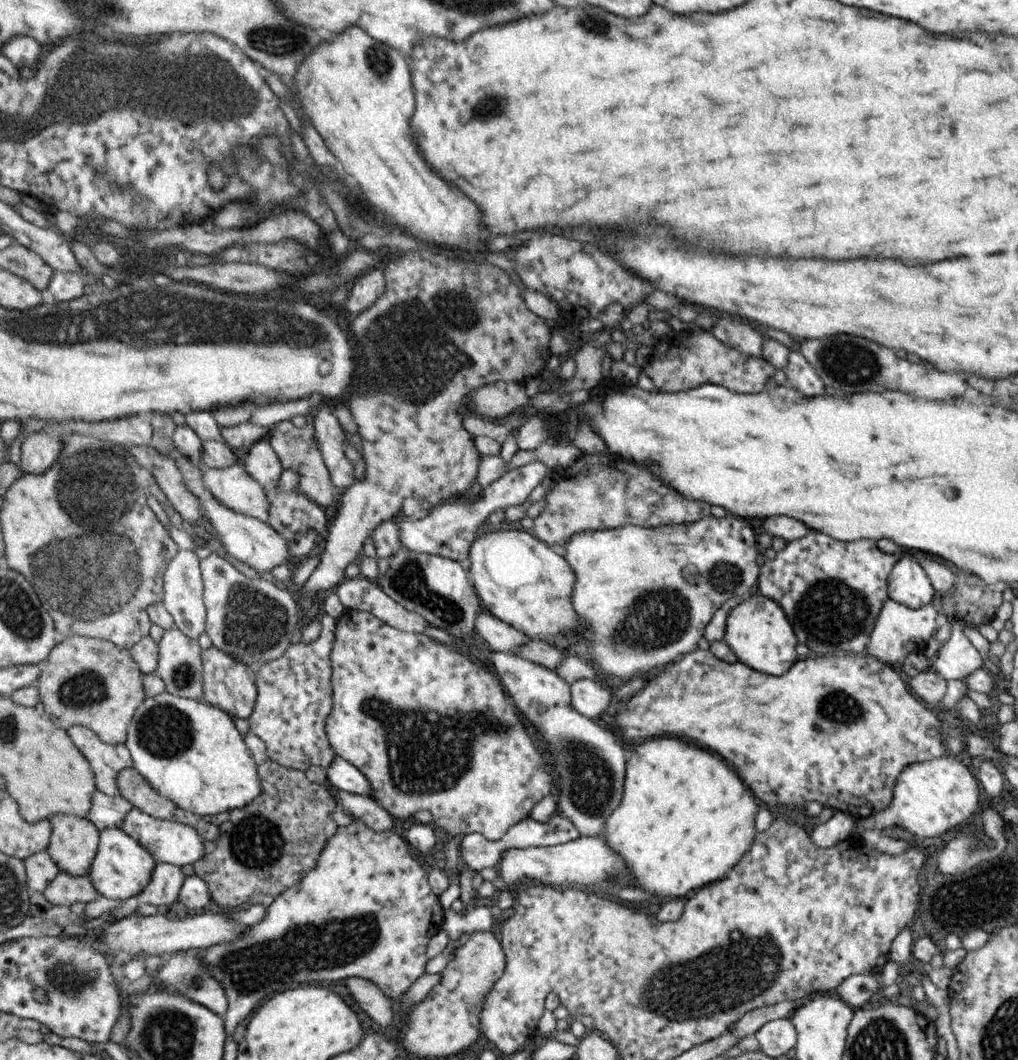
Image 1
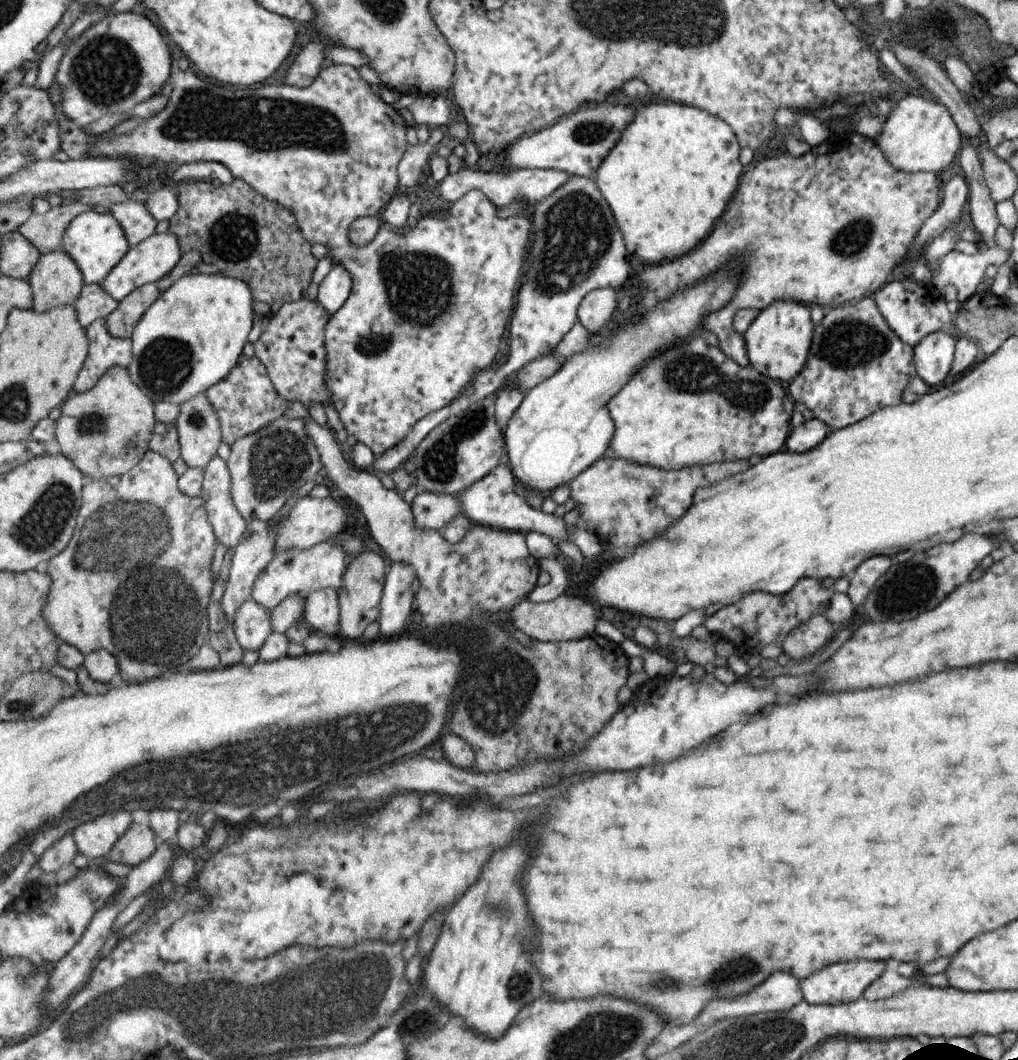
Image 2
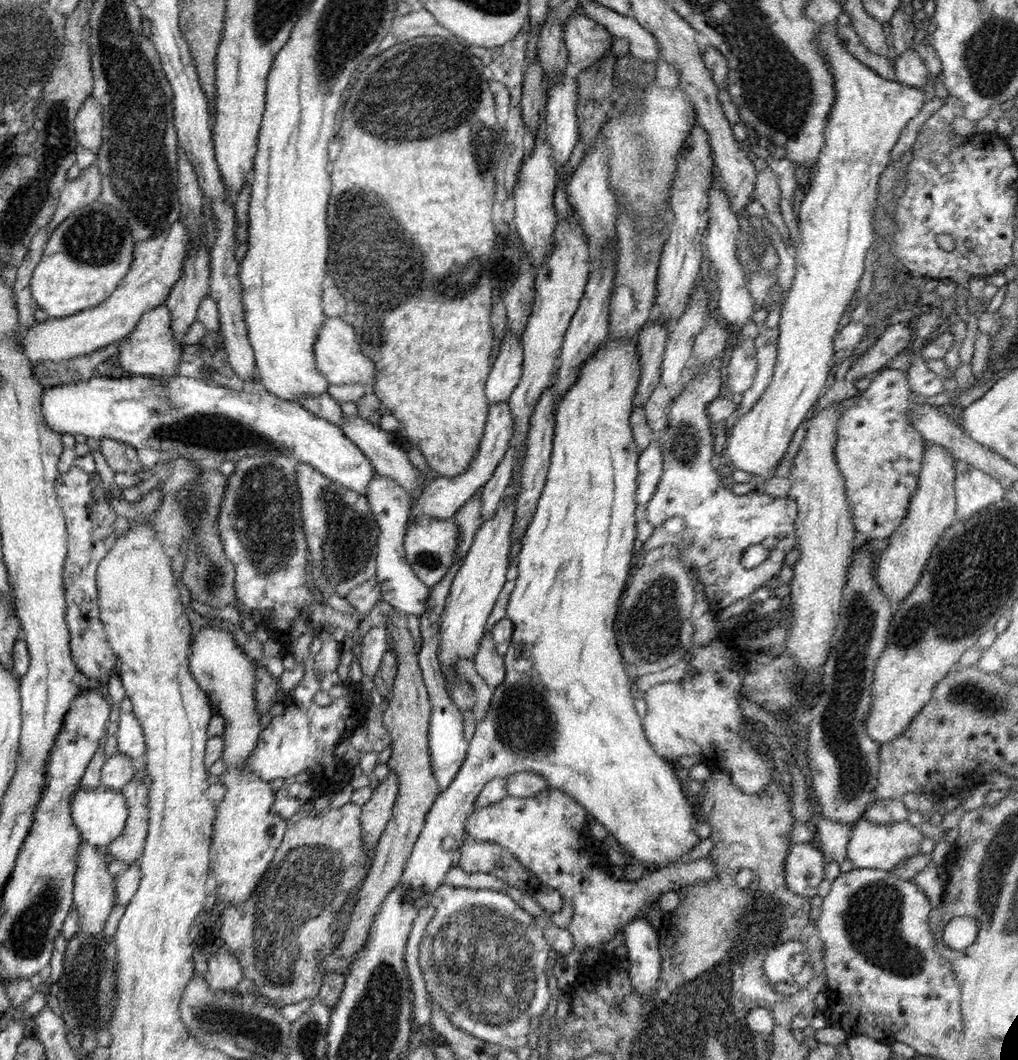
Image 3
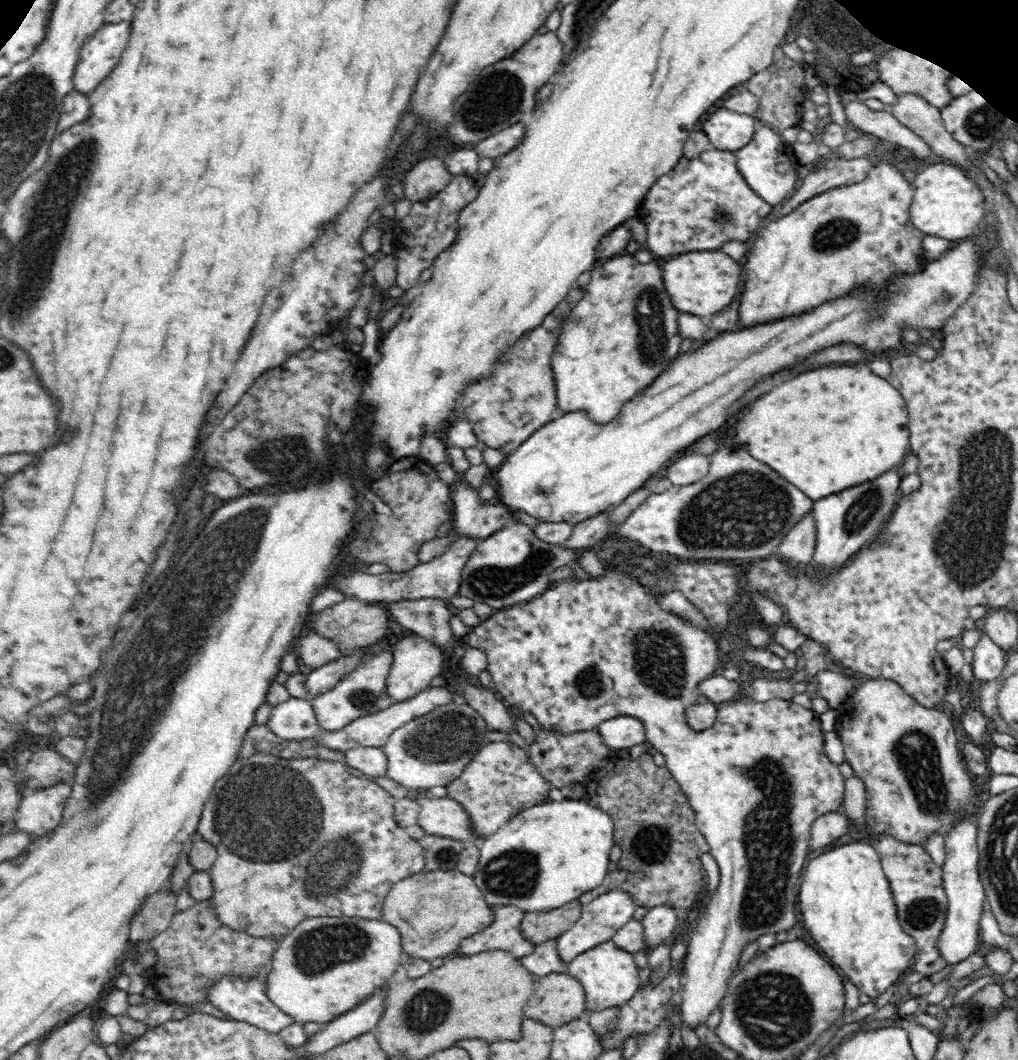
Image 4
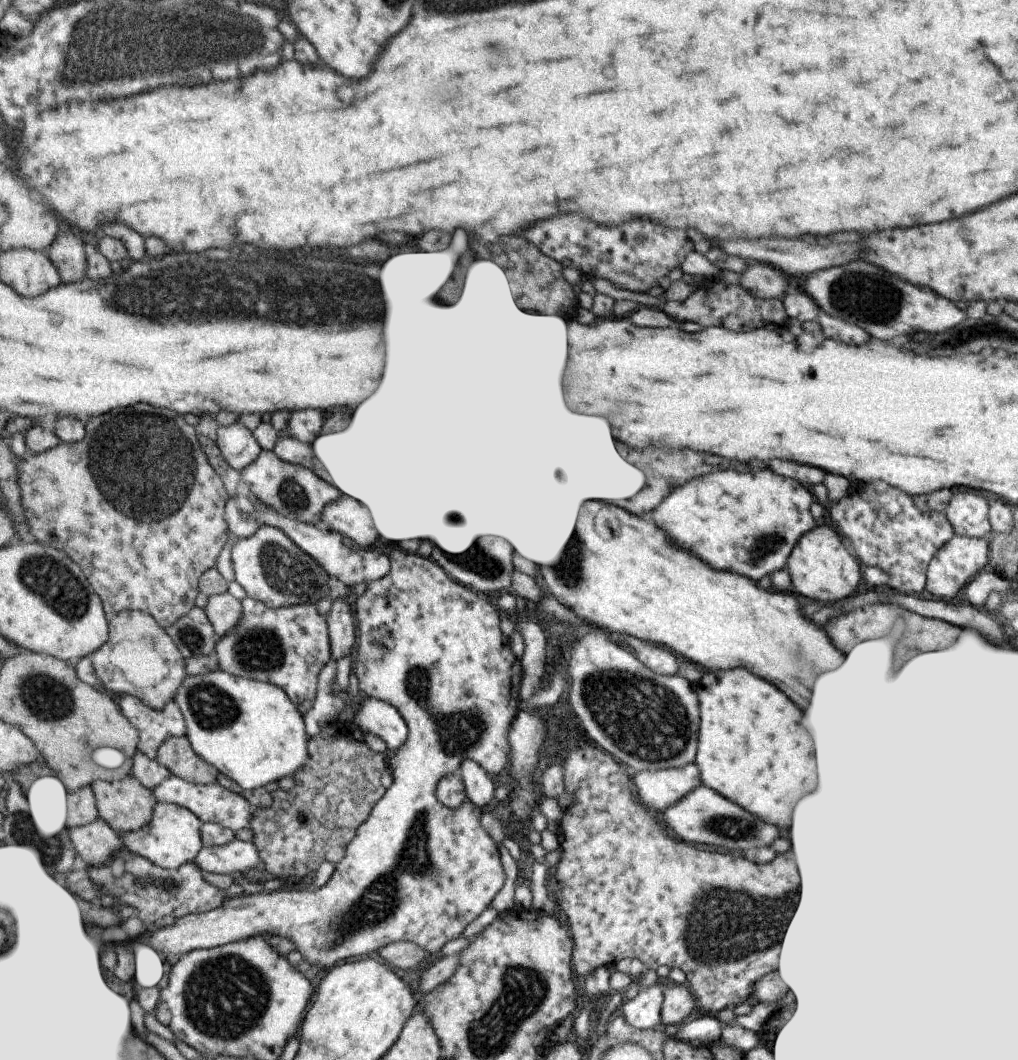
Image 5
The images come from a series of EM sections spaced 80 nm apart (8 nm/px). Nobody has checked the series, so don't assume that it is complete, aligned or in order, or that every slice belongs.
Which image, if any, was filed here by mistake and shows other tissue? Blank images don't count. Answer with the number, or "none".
3

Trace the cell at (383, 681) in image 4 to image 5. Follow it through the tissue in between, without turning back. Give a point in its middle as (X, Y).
(295, 491)

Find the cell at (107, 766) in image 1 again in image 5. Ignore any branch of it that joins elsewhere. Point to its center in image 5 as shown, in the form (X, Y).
(157, 728)

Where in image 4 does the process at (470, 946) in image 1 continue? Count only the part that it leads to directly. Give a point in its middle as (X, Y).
(917, 786)

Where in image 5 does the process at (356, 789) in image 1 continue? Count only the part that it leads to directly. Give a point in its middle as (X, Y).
(377, 717)

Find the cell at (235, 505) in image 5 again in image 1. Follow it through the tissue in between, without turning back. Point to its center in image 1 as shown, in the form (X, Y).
(184, 594)

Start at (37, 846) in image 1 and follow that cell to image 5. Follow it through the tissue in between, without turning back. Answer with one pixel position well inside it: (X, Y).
(75, 810)

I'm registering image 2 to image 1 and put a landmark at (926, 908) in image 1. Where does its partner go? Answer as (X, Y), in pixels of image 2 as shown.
(879, 33)

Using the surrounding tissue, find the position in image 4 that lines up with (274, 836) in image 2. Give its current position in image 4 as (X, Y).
(89, 637)

